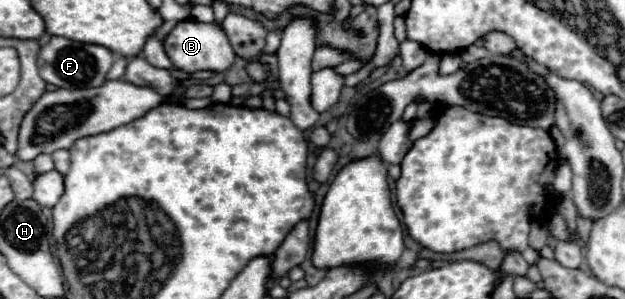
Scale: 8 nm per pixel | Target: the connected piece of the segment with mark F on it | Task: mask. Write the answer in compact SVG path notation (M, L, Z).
M51 37L51 41L39 51L39 75L61 89L83 89L83 87L99 87L107 79L107 71L113 63L113 53L101 45L77 43L65 37Z

